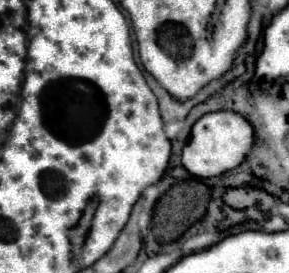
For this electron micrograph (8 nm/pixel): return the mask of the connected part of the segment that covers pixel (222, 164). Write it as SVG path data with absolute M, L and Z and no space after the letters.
M221 110L199 118L191 130L191 138L183 148L183 166L199 178L213 178L243 164L255 144L255 130L247 118L237 112Z

